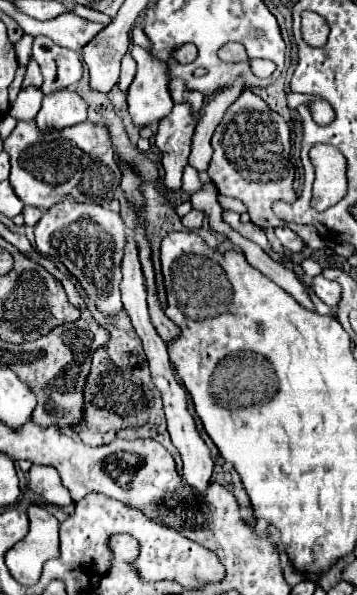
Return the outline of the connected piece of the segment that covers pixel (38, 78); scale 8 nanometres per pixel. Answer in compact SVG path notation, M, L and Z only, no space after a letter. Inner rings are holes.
M29 58L29 63L26 67L26 74L24 76L22 88L27 86L35 86L40 88L43 83L43 77L39 65L33 58Z

